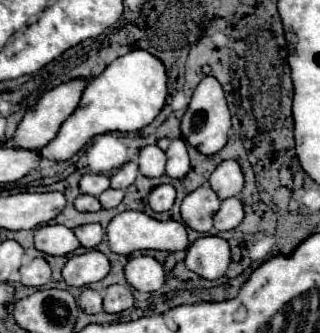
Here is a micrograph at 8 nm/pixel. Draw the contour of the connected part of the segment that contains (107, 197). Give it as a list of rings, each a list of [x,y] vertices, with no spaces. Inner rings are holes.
[[[107,189],[107,191],[103,191],[99,195],[99,201],[101,201],[101,207],[103,209],[117,207],[121,203],[121,199],[123,199],[123,191],[121,189]]]

